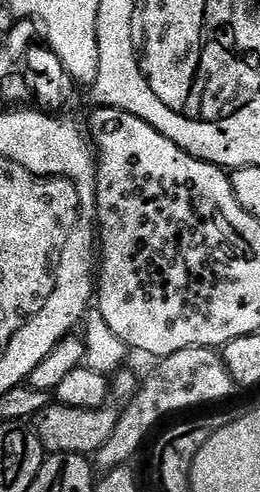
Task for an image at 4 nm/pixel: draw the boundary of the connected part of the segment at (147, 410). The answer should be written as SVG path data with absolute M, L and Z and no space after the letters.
M210 347L184 349L182 352L175 352L171 356L162 359L156 366L158 367L146 380L144 378L138 385L136 393L124 405L126 406L125 410L122 409L120 411L114 432L94 454L93 460L98 471L108 472L128 465L128 461L134 456L136 450L142 446L149 432L161 418L179 410L185 410L209 402L217 402L227 397L232 390L235 390L235 383L225 366L224 357Z

